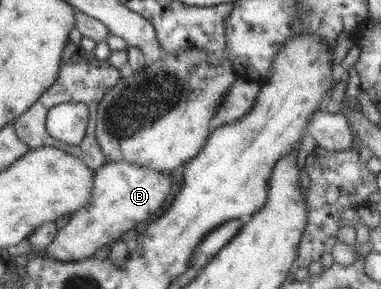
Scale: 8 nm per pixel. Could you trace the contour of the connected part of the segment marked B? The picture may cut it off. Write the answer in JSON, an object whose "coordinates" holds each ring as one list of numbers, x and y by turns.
{"coordinates":[[125,160,107,161,93,173,91,203,75,211,69,222,58,230,55,239,44,249,44,258,70,262,94,257,99,248,111,246,119,236,159,212,177,178,178,173,159,172]]}

